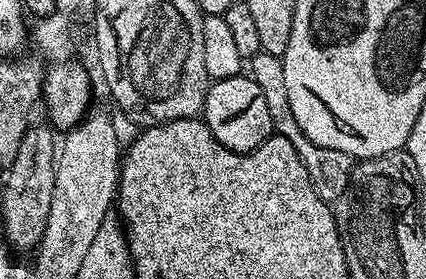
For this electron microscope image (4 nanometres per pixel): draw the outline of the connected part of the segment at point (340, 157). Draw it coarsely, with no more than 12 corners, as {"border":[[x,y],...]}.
{"border":[[260,52],[249,75],[273,130],[289,139],[328,203],[349,187],[356,162],[313,143],[297,127],[283,58]]}

